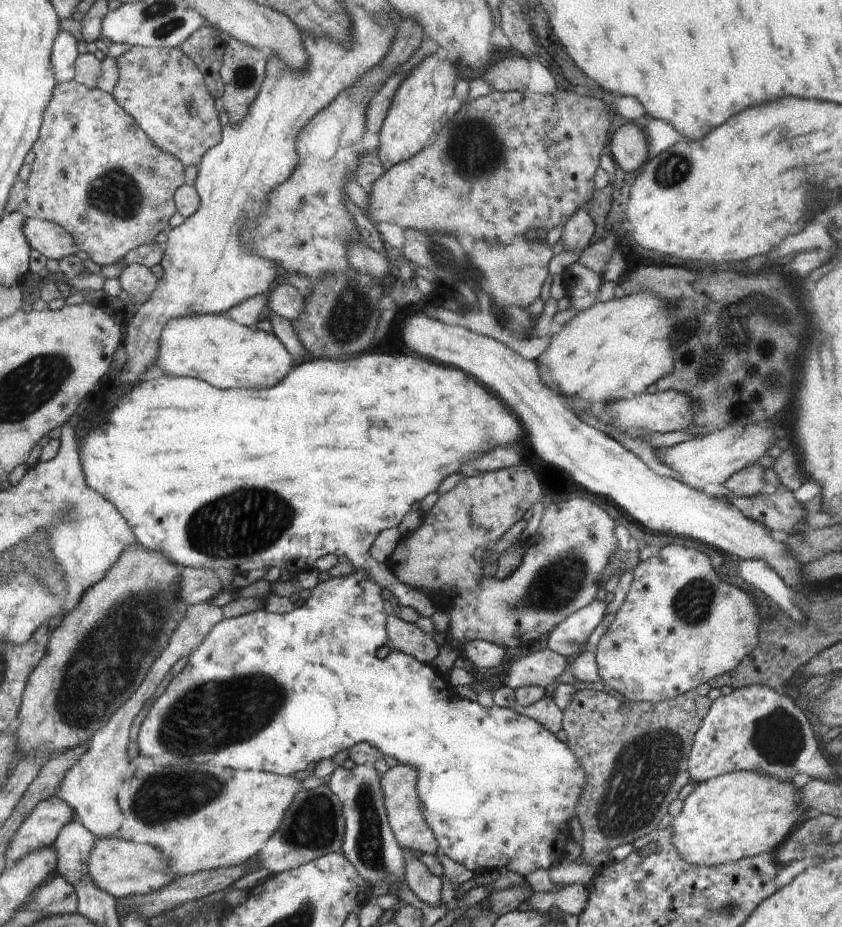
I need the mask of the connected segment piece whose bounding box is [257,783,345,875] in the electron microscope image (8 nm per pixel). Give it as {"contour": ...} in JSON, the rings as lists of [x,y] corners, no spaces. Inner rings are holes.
{"contour":[[[325,783],[313,790],[298,792],[283,818],[282,826],[266,840],[257,853],[260,865],[271,874],[290,871],[323,855],[341,852],[345,834],[342,806]]]}

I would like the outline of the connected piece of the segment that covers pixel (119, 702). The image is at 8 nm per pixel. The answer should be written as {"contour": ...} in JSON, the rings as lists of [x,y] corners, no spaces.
{"contour":[[[138,544],[123,555],[107,578],[88,590],[72,615],[55,625],[49,656],[36,668],[23,699],[23,711],[19,715],[21,725],[16,731],[19,757],[72,750],[92,741],[111,724],[116,714],[143,687],[179,624],[186,619],[190,605],[182,598],[184,570],[160,552]]]}

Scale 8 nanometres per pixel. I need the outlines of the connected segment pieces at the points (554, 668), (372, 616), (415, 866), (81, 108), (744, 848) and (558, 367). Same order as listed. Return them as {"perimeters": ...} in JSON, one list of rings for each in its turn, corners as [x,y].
{"perimeters":[[[[547,648],[533,653],[526,652],[526,654],[522,651],[510,652],[509,661],[516,655],[520,655],[510,664],[510,668],[507,668],[507,686],[514,692],[528,685],[548,686],[550,682],[556,680],[556,676],[560,676],[566,670],[566,660],[559,653]]],[[[355,568],[353,574],[331,577],[326,582],[318,583],[311,591],[310,598],[291,612],[271,614],[265,609],[257,609],[218,624],[204,644],[189,657],[186,668],[173,678],[165,694],[149,710],[139,732],[140,756],[147,756],[164,765],[212,763],[222,768],[292,777],[297,772],[314,769],[317,764],[324,766],[324,760],[332,760],[356,744],[367,743],[384,757],[390,756],[398,760],[400,765],[411,765],[411,768],[418,770],[416,788],[422,802],[423,816],[439,842],[438,851],[464,865],[475,876],[505,869],[526,878],[536,869],[549,870],[554,862],[560,862],[568,856],[568,848],[564,844],[573,840],[572,820],[576,820],[576,802],[585,784],[585,771],[570,746],[560,742],[554,733],[538,721],[516,713],[514,708],[483,707],[478,702],[464,700],[464,696],[460,696],[460,692],[456,692],[449,682],[449,676],[432,663],[424,664],[424,660],[416,660],[416,656],[408,656],[408,652],[384,650],[388,644],[392,644],[392,632],[388,632],[388,608],[384,608],[389,600],[384,600],[384,588],[368,572]]],[[[403,849],[405,855],[405,882],[408,889],[416,896],[419,904],[438,907],[442,902],[442,879],[431,874],[424,864],[419,862],[418,855],[413,851]]],[[[73,81],[70,83],[60,83],[56,88],[54,99],[47,108],[45,116],[45,122],[43,125],[43,132],[41,138],[36,142],[33,149],[37,156],[37,160],[33,165],[33,172],[29,179],[29,198],[28,203],[30,207],[35,211],[37,217],[43,220],[50,220],[51,222],[60,224],[63,228],[66,228],[68,232],[75,238],[78,248],[85,251],[90,255],[90,258],[96,262],[100,267],[122,263],[127,259],[128,254],[143,246],[144,244],[152,243],[155,238],[158,238],[158,234],[169,233],[170,220],[174,218],[174,214],[178,212],[179,208],[176,208],[176,196],[186,185],[186,165],[170,152],[165,152],[159,145],[155,144],[155,141],[142,129],[136,118],[128,113],[122,105],[119,104],[115,98],[115,94],[100,90],[100,88],[91,88],[81,84],[79,81]]],[[[737,771],[695,784],[692,794],[684,801],[680,814],[673,817],[674,822],[670,825],[672,842],[679,856],[689,864],[710,867],[734,863],[740,858],[756,857],[762,852],[770,853],[772,848],[784,843],[788,832],[794,828],[802,814],[798,806],[801,782],[797,783],[780,781],[762,773]]],[[[637,293],[634,295],[628,295],[618,300],[608,300],[608,302],[598,301],[591,308],[585,309],[575,314],[575,316],[566,323],[563,328],[550,337],[548,349],[545,354],[542,354],[541,358],[536,361],[540,364],[541,371],[544,371],[543,380],[547,381],[547,386],[551,387],[553,391],[556,391],[558,395],[564,395],[565,397],[578,397],[582,400],[588,400],[593,403],[612,403],[618,400],[625,400],[634,397],[634,394],[640,395],[644,393],[644,390],[654,384],[660,376],[671,374],[674,371],[674,346],[670,344],[670,336],[674,334],[675,330],[675,315],[668,309],[658,297],[654,297],[651,293]]]]}

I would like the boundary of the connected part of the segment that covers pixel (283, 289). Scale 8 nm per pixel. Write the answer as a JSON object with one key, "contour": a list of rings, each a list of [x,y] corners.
{"contour":[[[290,283],[276,286],[268,296],[270,312],[292,323],[298,321],[305,310],[305,297]]]}

